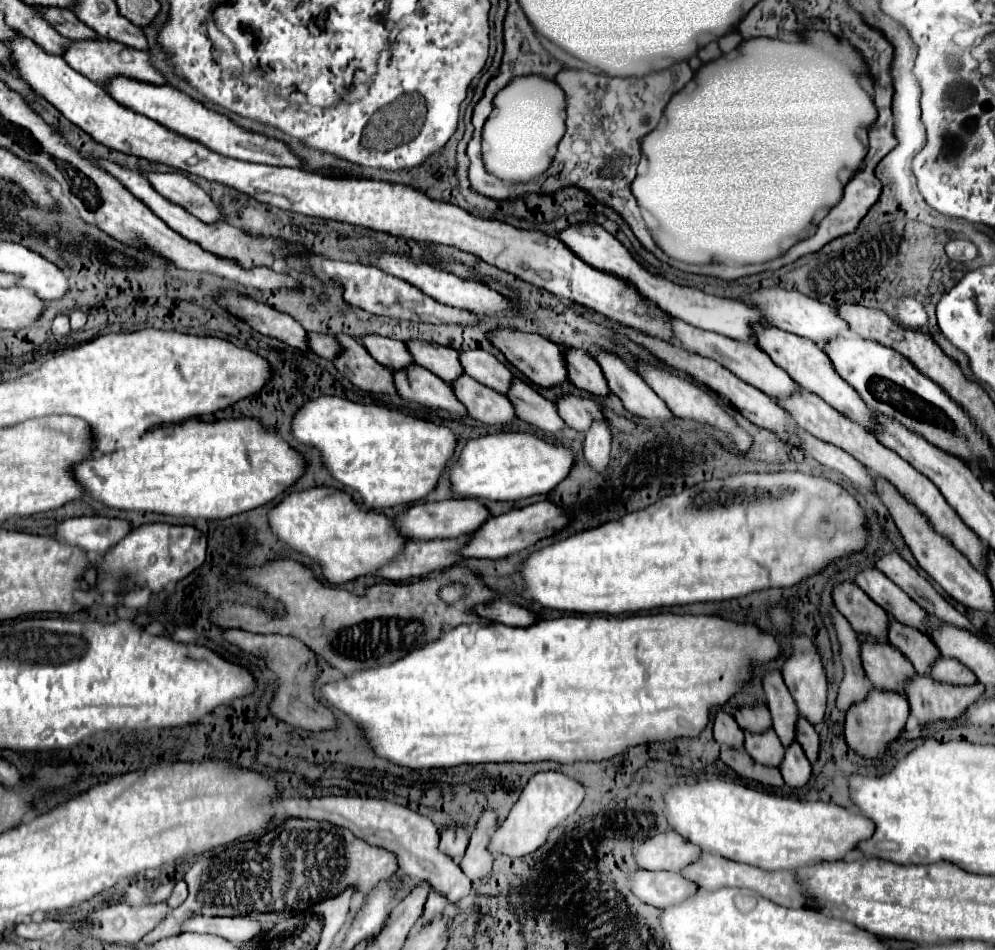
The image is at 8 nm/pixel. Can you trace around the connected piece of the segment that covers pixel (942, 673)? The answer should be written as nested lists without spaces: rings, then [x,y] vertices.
[[[952,657],[938,659],[930,671],[930,677],[936,679],[938,683],[948,683],[948,685],[974,685],[974,683],[978,683],[976,675],[966,665],[960,663],[958,659],[952,659]]]

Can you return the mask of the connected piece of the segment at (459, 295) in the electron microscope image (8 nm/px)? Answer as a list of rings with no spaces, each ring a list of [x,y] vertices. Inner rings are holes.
[[[382,253],[378,259],[378,265],[382,271],[390,273],[390,275],[396,275],[408,283],[412,283],[414,287],[418,287],[420,291],[424,291],[426,295],[430,295],[432,299],[444,303],[444,305],[452,305],[452,307],[458,307],[458,309],[470,309],[474,313],[498,313],[498,315],[510,315],[510,303],[494,289],[488,289],[488,285],[484,283],[478,283],[478,281],[464,281],[452,273],[446,273],[446,271],[436,271],[428,265],[414,265],[410,263],[408,259],[404,257],[398,257],[398,255],[388,255],[388,253]]]

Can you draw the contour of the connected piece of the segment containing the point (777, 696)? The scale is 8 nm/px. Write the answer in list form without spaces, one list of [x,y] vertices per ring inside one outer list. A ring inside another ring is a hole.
[[[770,671],[770,675],[764,675],[764,691],[768,697],[772,727],[778,739],[782,741],[782,745],[788,747],[788,743],[794,743],[794,737],[796,737],[798,709],[788,687],[784,685],[780,671]]]

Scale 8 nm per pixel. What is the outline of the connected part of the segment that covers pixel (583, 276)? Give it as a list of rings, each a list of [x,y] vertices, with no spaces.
[[[20,35],[8,45],[12,47],[12,59],[18,67],[20,77],[42,97],[46,97],[68,121],[78,125],[94,141],[106,145],[108,149],[116,149],[126,155],[136,155],[140,159],[148,159],[154,163],[164,163],[194,177],[228,185],[254,197],[260,203],[268,203],[272,207],[286,209],[292,213],[344,221],[356,227],[390,233],[394,237],[456,247],[460,251],[480,257],[482,261],[502,271],[520,277],[526,283],[546,289],[560,299],[568,299],[582,307],[600,311],[604,317],[634,327],[646,335],[660,337],[666,341],[672,339],[672,329],[666,323],[664,313],[652,301],[642,299],[636,293],[636,289],[632,289],[622,279],[586,265],[552,235],[540,231],[516,229],[496,219],[476,217],[458,205],[428,199],[428,195],[424,195],[422,191],[416,191],[414,187],[402,183],[324,177],[302,169],[256,165],[216,155],[214,151],[208,151],[208,147],[200,147],[200,143],[192,143],[190,139],[184,139],[182,135],[176,135],[174,131],[160,127],[160,123],[144,119],[144,115],[136,115],[134,111],[128,111],[128,107],[120,107],[120,103],[116,103],[100,85],[72,71],[72,67],[68,67],[64,59],[48,55],[32,39]]]

